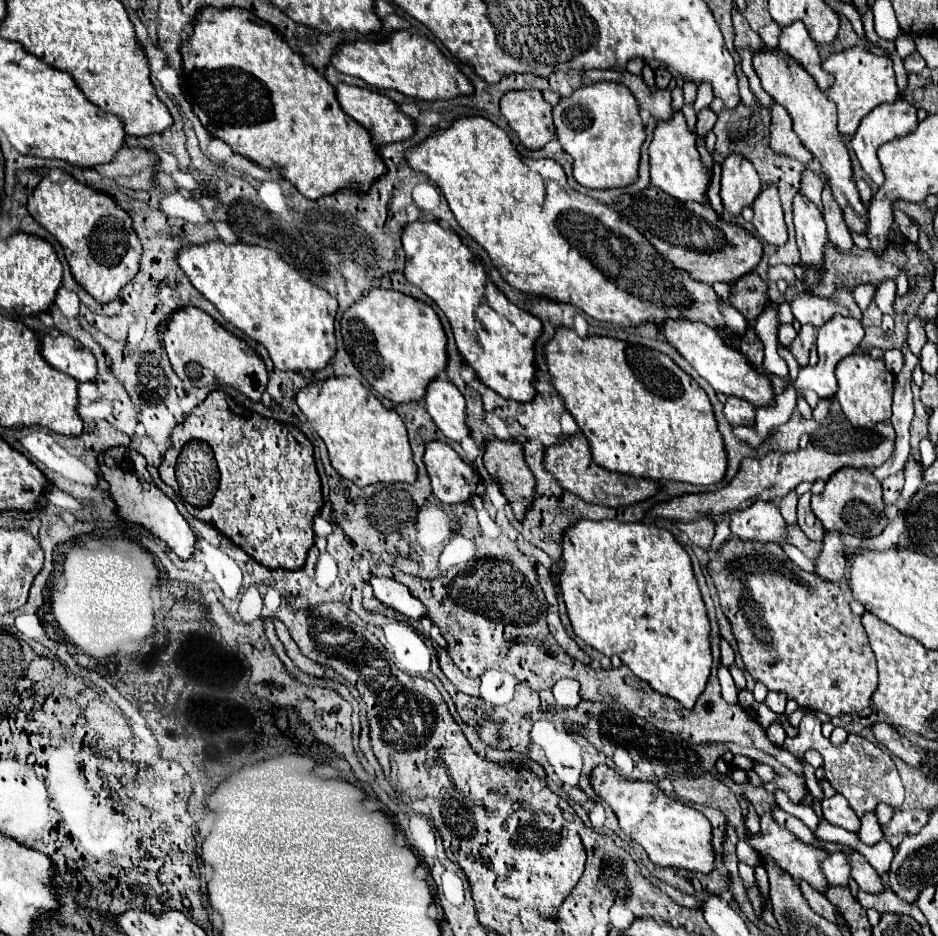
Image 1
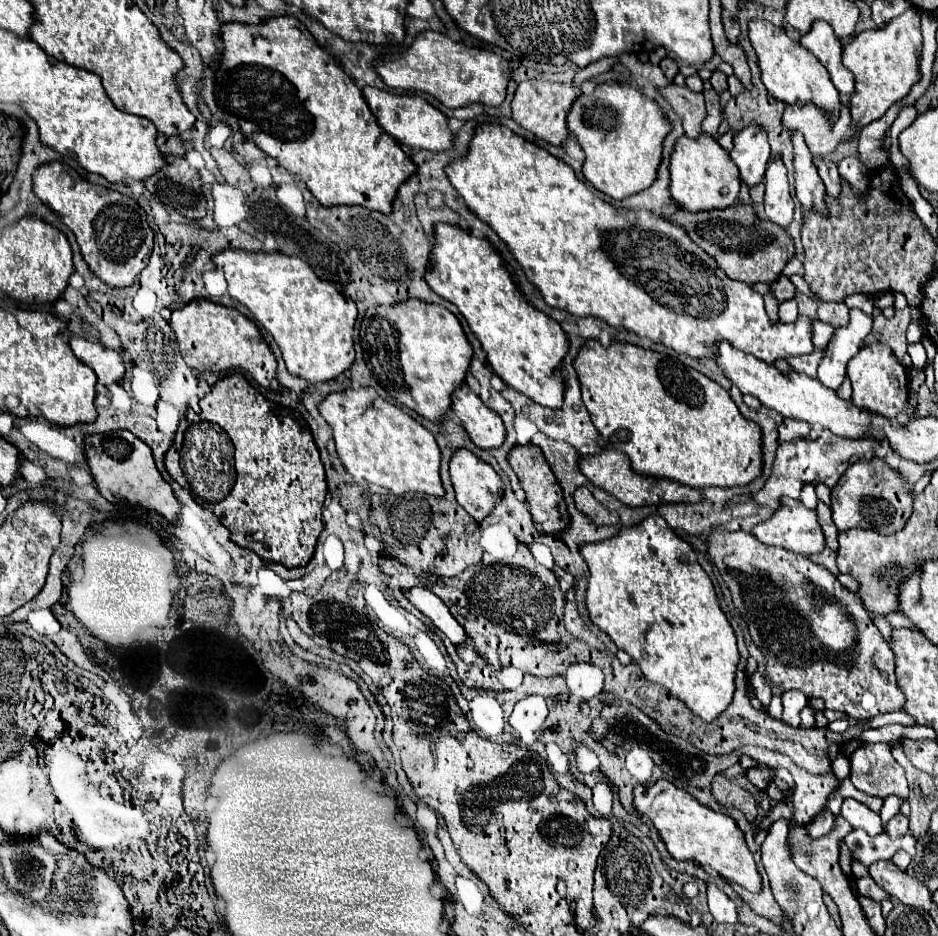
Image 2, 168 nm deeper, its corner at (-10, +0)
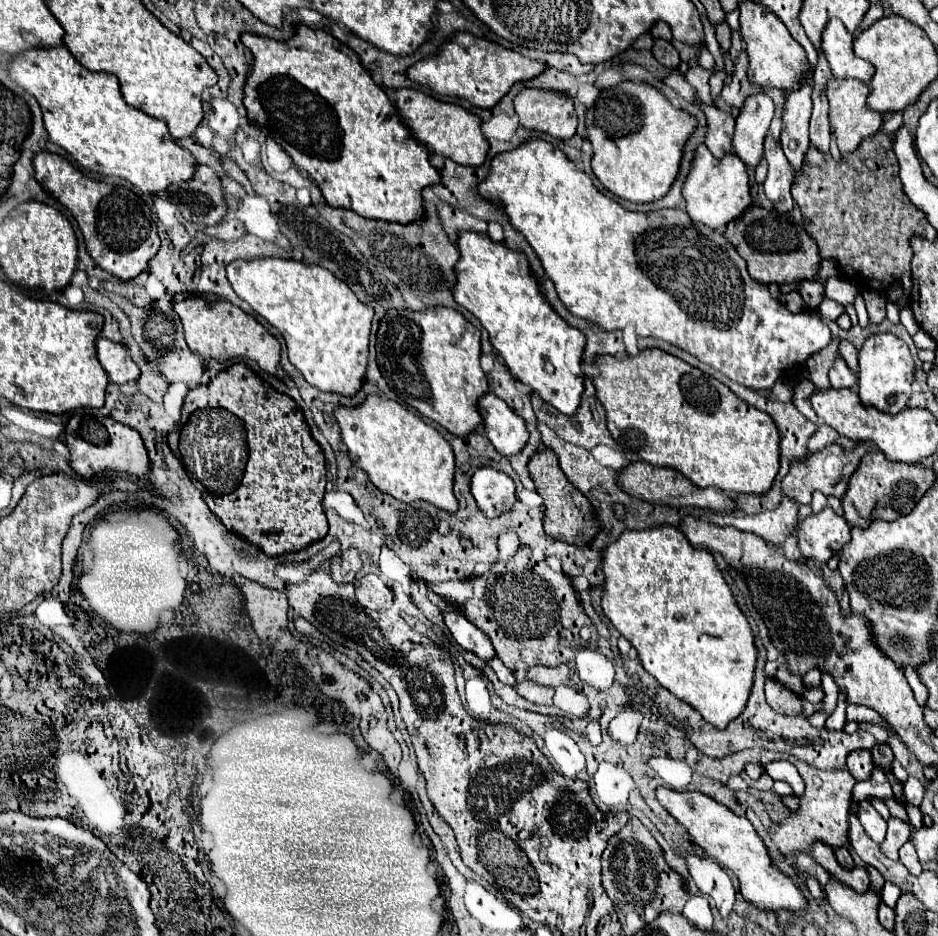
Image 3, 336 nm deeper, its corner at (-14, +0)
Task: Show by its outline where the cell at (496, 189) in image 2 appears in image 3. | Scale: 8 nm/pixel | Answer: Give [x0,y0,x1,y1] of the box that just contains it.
[478,139,832,391]

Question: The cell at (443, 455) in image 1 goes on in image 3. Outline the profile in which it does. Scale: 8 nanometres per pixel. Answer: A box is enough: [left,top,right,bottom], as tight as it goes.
[472,469,516,517]

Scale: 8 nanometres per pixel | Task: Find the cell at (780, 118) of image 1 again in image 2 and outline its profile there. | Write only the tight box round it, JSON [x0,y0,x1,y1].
[782,105,852,157]

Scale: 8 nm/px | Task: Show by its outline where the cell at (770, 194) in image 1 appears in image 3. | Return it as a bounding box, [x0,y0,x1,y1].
[764,133,794,213]

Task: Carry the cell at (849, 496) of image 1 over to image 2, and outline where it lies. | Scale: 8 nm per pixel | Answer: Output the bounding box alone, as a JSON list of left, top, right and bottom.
[830,459,912,535]

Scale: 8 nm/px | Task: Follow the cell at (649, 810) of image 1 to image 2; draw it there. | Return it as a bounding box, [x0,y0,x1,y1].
[634,779,762,893]

